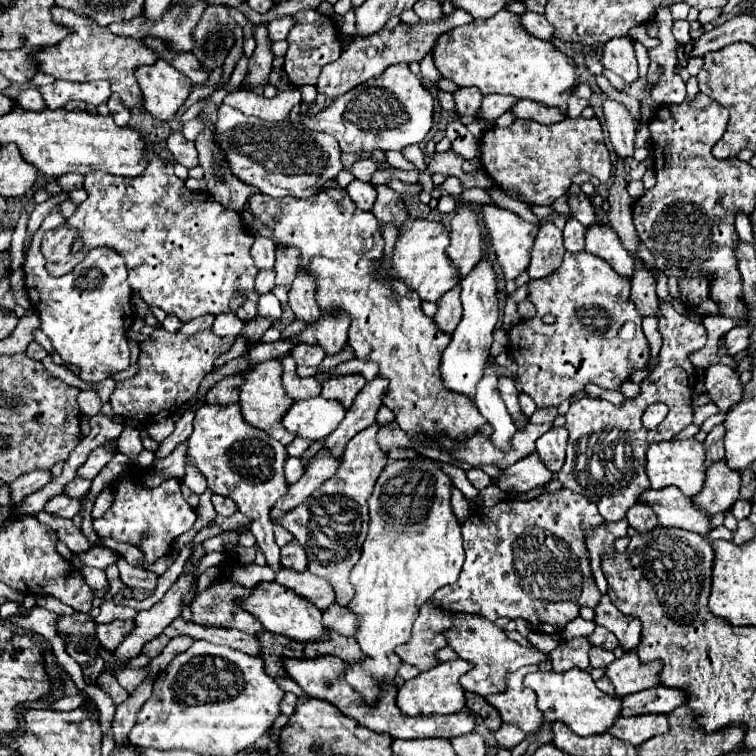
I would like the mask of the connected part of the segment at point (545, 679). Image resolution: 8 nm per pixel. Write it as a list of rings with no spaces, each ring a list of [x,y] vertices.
[[[570,669],[566,673],[536,671],[536,673],[526,675],[524,685],[536,691],[536,695],[538,695],[538,709],[544,713],[546,723],[562,721],[576,735],[582,735],[582,737],[606,733],[616,723],[616,719],[622,713],[620,697],[602,693],[594,685],[594,681],[592,681],[588,671],[580,671],[580,669]]]

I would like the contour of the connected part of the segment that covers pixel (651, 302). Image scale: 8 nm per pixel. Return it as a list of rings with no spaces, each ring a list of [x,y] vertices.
[[[638,263],[632,275],[632,301],[642,317],[658,317],[662,299],[656,295],[656,279]]]

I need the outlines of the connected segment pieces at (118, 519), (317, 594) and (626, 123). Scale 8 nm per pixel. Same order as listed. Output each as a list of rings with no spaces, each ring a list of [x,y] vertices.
[[[126,475],[116,485],[112,507],[100,519],[94,521],[94,531],[100,537],[112,537],[116,541],[130,543],[142,549],[146,555],[146,563],[156,561],[158,557],[168,553],[172,541],[178,535],[190,531],[196,521],[196,513],[182,497],[180,486],[178,479],[168,479],[156,489],[146,489],[138,483],[136,475]]]
[[[282,569],[278,575],[276,575],[276,581],[292,591],[296,591],[298,595],[310,599],[318,609],[328,609],[330,605],[336,603],[336,593],[332,589],[332,585],[318,577],[318,575],[312,575],[310,571],[304,571],[304,573],[294,573],[292,569]]]
[[[604,101],[604,119],[606,119],[606,127],[610,133],[610,141],[612,147],[616,151],[616,155],[626,161],[634,155],[634,140],[636,137],[636,123],[632,119],[632,115],[626,111],[624,105],[616,103],[616,101]]]

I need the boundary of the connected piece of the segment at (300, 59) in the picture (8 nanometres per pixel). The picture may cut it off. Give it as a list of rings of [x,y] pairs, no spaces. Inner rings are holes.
[[[298,11],[294,13],[294,27],[288,33],[288,53],[284,55],[284,67],[290,85],[302,87],[302,85],[314,85],[318,83],[318,75],[324,65],[336,61],[342,53],[342,45],[338,41],[340,33],[336,29],[336,21],[318,13],[318,11]]]

